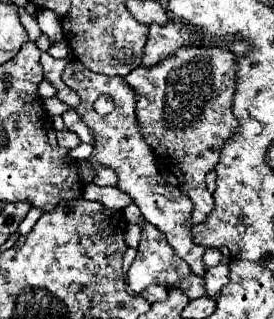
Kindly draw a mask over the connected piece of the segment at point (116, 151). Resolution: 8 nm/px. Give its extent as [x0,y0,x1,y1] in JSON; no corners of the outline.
[62,61,206,271]

